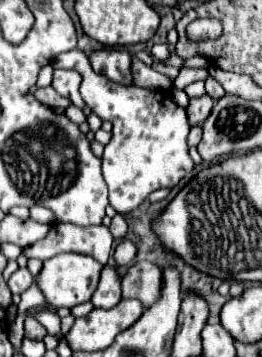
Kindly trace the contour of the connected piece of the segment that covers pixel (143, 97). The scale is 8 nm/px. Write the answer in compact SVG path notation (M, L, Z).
M78 49L58 55L52 65L76 69L82 73L84 79L79 91L84 97L84 103L100 119L106 119L114 125L112 141L106 145L102 155L102 171L110 189L110 205L116 209L116 213L124 215L134 211L144 199L148 199L152 191L162 187L176 187L194 169L186 145L190 131L186 109L172 101L170 91L148 91L134 85L124 87L112 83L110 79L104 79L104 75L96 75L88 57Z

